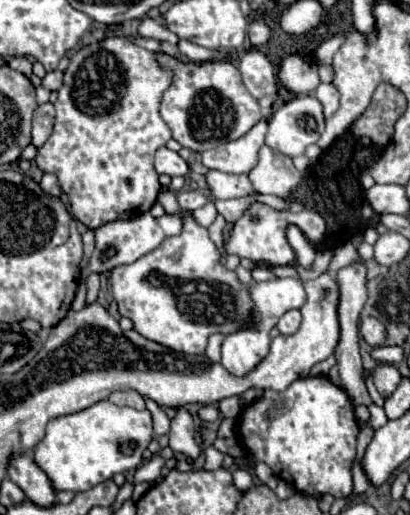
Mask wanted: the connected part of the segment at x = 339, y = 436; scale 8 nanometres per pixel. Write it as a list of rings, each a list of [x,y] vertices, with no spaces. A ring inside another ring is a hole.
[[[327,376],[295,380],[285,392],[265,390],[261,398],[243,408],[237,434],[251,458],[267,464],[297,492],[315,498],[323,494],[345,498],[353,492],[351,466],[359,424],[349,396]]]

